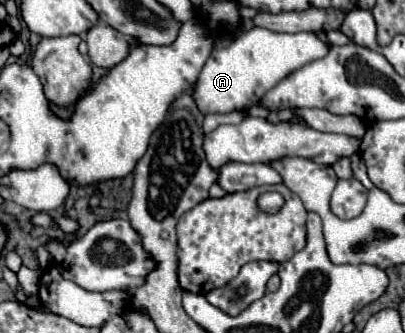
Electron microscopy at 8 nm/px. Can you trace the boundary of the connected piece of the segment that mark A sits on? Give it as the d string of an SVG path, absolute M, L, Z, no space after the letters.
M253 27L237 35L229 47L213 49L193 87L193 99L203 115L245 111L251 105L259 105L261 97L289 73L325 57L327 53L327 43L315 33L275 33L263 27Z

